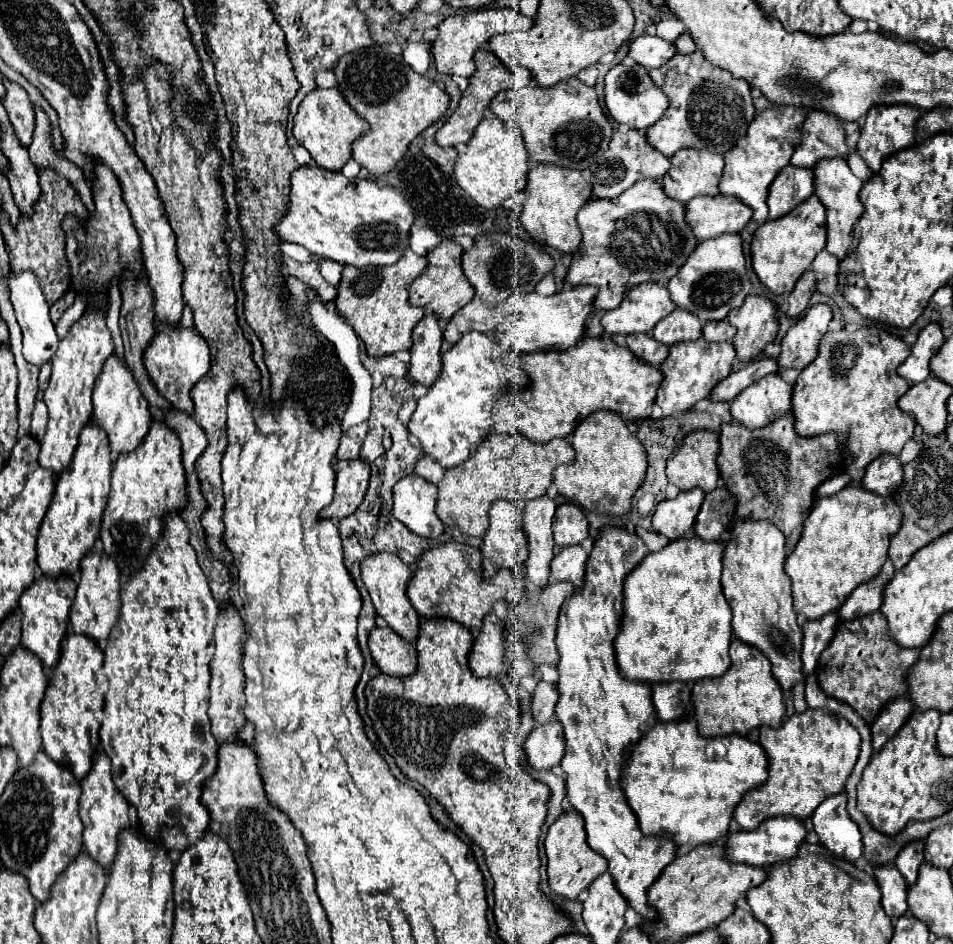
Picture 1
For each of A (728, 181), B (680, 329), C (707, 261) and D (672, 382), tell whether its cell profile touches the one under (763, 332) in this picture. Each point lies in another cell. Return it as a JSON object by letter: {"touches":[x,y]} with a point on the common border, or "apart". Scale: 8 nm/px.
{"A":"apart","B":"apart","C":{"touches":[739,306]},"D":{"touches":[735,351]}}

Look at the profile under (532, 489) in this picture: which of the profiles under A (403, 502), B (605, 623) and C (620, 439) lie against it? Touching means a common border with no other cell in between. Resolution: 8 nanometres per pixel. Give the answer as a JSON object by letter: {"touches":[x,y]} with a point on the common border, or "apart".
{"A":{"touches":[435,503]},"B":"apart","C":{"touches":[564,463]}}

